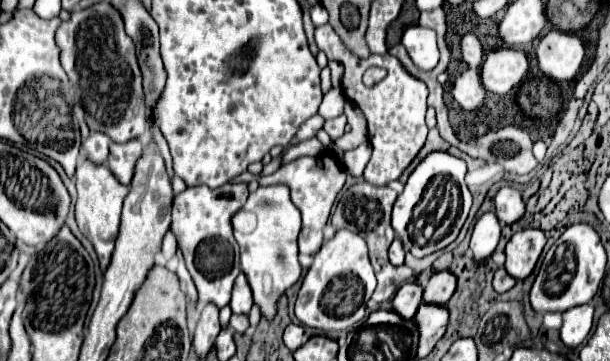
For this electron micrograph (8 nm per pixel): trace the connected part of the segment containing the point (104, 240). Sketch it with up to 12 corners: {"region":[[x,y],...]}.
{"region":[[106,165],[76,167],[76,221],[106,269],[128,187]]}

